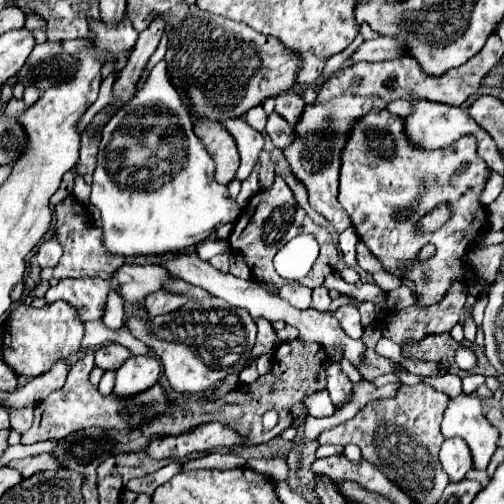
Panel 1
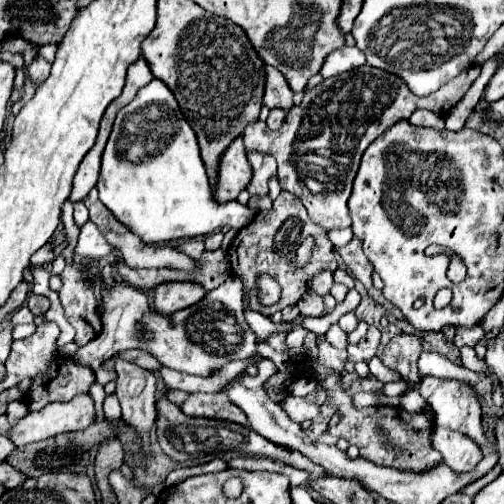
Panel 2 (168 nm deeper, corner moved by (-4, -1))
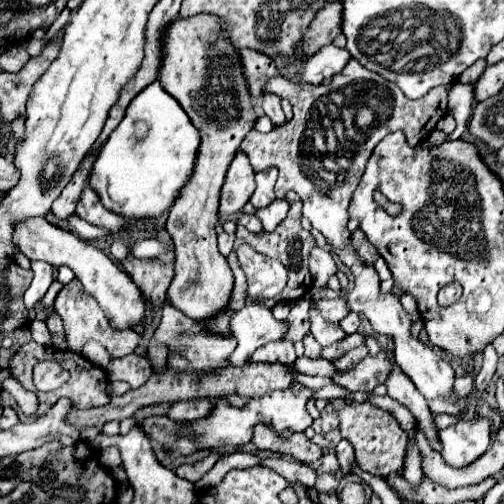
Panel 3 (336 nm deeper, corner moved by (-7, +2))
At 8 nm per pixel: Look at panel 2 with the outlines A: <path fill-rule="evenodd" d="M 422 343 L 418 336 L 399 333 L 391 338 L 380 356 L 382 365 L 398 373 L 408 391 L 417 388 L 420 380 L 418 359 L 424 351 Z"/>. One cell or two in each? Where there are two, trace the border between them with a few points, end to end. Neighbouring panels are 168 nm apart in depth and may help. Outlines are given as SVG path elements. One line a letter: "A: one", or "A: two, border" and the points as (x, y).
A: one

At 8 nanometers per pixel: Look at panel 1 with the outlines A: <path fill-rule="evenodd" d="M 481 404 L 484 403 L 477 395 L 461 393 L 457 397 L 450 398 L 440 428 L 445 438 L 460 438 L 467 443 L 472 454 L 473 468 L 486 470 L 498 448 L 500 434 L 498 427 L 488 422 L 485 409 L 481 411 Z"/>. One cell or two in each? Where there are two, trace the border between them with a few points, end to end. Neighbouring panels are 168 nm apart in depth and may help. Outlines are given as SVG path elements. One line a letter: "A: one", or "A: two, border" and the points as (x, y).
A: one

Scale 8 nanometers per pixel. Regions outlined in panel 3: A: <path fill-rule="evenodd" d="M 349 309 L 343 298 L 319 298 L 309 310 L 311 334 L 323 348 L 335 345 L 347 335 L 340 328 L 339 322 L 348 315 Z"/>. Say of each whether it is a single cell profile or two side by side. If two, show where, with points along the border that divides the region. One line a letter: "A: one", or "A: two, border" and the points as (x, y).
A: two, border (313, 305), (325, 320), (338, 324)

